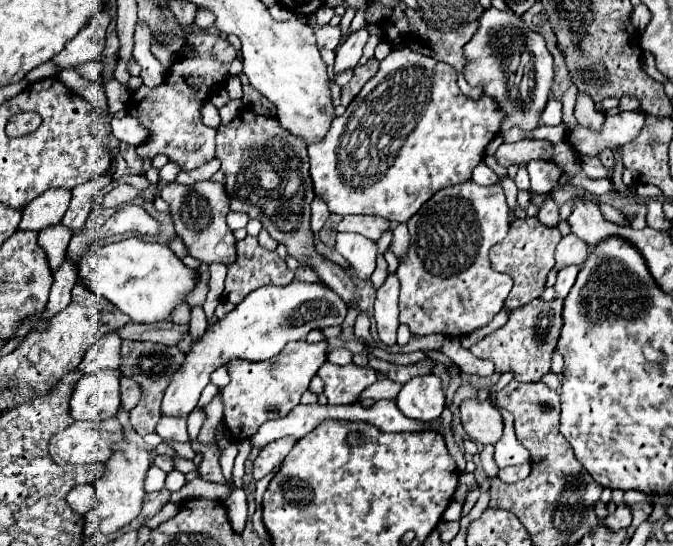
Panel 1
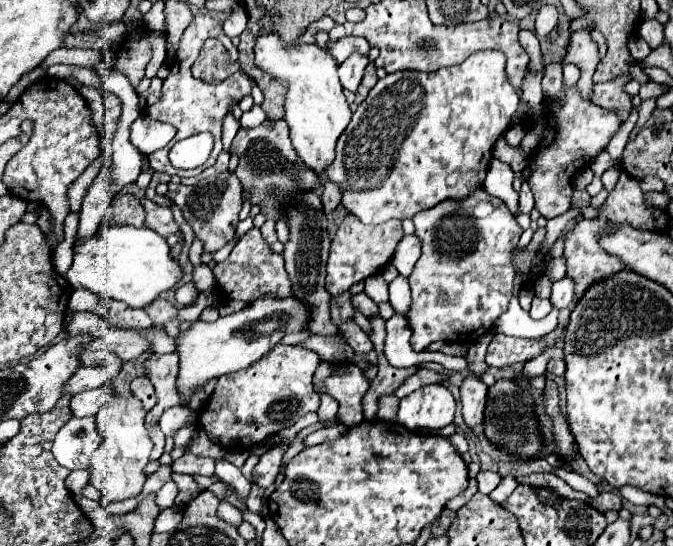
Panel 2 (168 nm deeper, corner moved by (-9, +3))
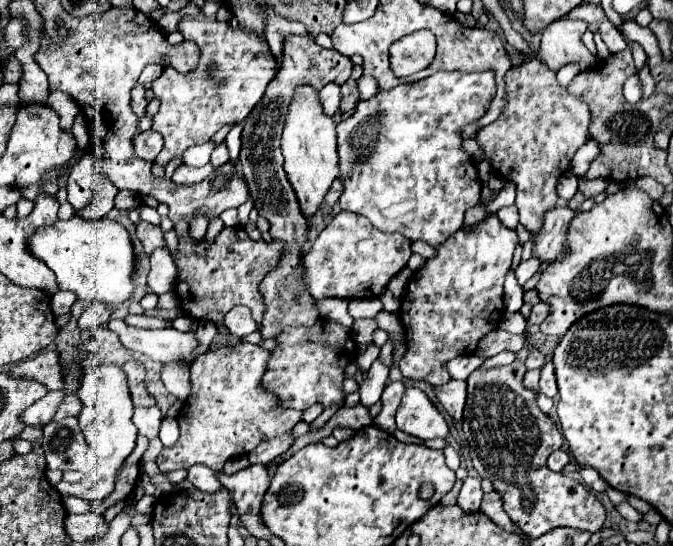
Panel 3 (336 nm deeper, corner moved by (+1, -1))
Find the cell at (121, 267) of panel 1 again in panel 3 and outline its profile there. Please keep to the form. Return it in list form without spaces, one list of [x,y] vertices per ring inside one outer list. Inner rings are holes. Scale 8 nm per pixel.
[[[80,216],[58,220],[52,226],[40,228],[28,240],[30,252],[44,260],[56,274],[60,290],[70,290],[80,302],[102,302],[120,306],[128,302],[136,288],[136,252],[128,230],[108,218],[88,222]]]

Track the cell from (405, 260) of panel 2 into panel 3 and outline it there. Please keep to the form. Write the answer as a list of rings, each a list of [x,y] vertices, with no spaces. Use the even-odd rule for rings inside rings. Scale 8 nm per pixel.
[[[406,266],[404,270],[402,270],[402,274],[398,274],[398,276],[394,276],[394,280],[390,280],[390,284],[388,284],[388,288],[392,290],[392,294],[400,300],[402,296],[404,296],[404,292],[406,292],[406,286],[408,286],[408,282],[410,282],[410,278],[412,278],[412,270]]]

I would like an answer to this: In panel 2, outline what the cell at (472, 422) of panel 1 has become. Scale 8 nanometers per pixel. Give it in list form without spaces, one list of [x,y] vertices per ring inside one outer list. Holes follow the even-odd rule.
[[[468,376],[462,384],[460,384],[460,402],[462,402],[462,416],[464,422],[468,426],[478,426],[482,424],[484,418],[484,398],[486,398],[488,386],[474,378]]]

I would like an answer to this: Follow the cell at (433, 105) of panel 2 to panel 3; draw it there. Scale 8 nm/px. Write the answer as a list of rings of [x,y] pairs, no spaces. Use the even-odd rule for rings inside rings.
[[[486,70],[486,72],[436,72],[428,78],[422,78],[418,82],[412,82],[412,84],[400,84],[400,86],[394,86],[390,90],[378,90],[376,96],[368,98],[368,100],[362,100],[356,104],[352,116],[348,120],[342,120],[338,124],[338,168],[340,168],[340,178],[342,178],[342,184],[344,184],[344,192],[340,196],[340,208],[342,210],[348,210],[348,212],[354,212],[354,214],[360,214],[364,218],[370,220],[370,224],[374,224],[374,228],[382,230],[382,232],[398,232],[402,236],[406,236],[408,240],[424,240],[428,242],[430,246],[438,246],[442,242],[446,242],[446,238],[450,234],[454,234],[462,224],[464,224],[464,212],[472,206],[476,206],[480,202],[480,188],[482,188],[482,182],[478,180],[478,170],[476,170],[476,164],[474,160],[468,156],[468,152],[462,148],[462,128],[478,122],[492,98],[494,98],[494,92],[496,92],[496,80],[494,80],[494,70]]]

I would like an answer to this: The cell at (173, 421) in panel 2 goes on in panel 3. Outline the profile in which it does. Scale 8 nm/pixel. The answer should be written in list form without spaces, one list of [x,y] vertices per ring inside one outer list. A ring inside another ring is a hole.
[[[158,406],[152,408],[136,408],[134,410],[134,424],[138,426],[138,432],[148,436],[148,438],[156,438],[160,424],[162,424],[164,416],[160,412]]]

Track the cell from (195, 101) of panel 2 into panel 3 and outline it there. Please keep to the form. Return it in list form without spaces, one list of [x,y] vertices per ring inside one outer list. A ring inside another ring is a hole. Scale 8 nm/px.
[[[180,20],[178,30],[184,40],[198,44],[200,60],[198,66],[186,74],[166,66],[162,76],[152,82],[154,96],[160,100],[160,110],[152,118],[152,130],[160,132],[166,142],[152,164],[162,168],[174,158],[182,158],[190,146],[210,140],[224,124],[242,122],[264,96],[268,82],[276,74],[276,62],[270,60],[272,54],[266,44],[246,28],[218,20]],[[210,62],[216,62],[214,76],[206,74]]]

